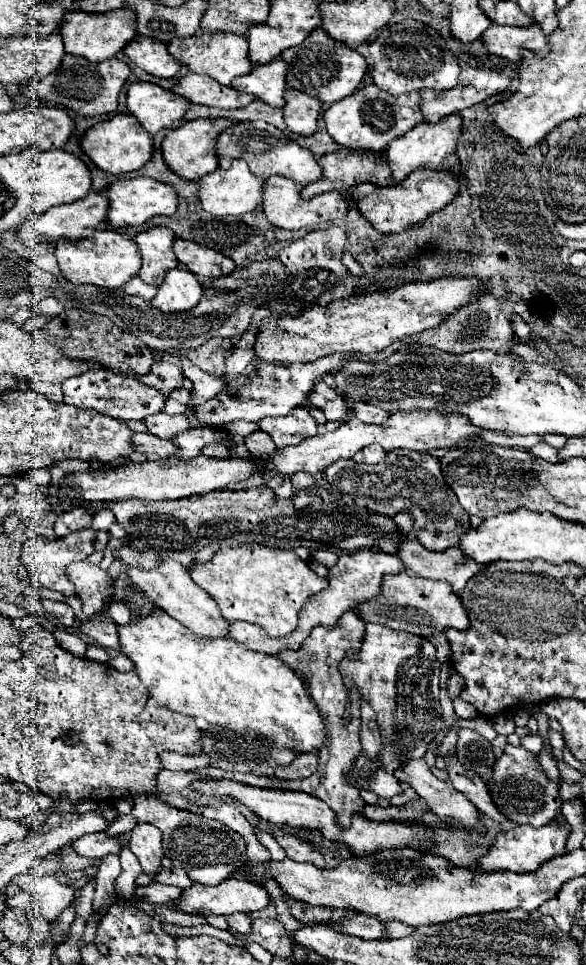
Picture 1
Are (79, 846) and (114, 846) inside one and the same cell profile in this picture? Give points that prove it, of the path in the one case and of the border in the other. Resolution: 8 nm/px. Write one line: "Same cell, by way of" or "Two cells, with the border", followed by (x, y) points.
Same cell, by way of (96, 848)

